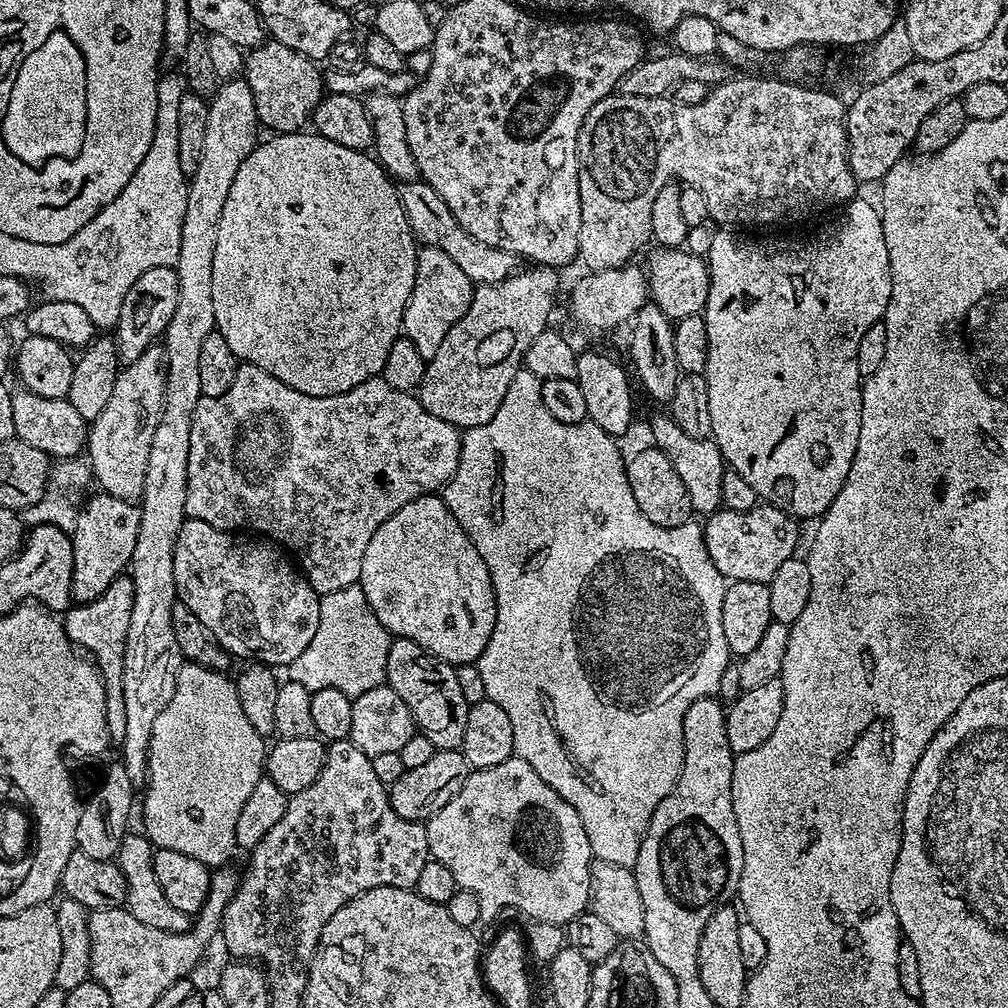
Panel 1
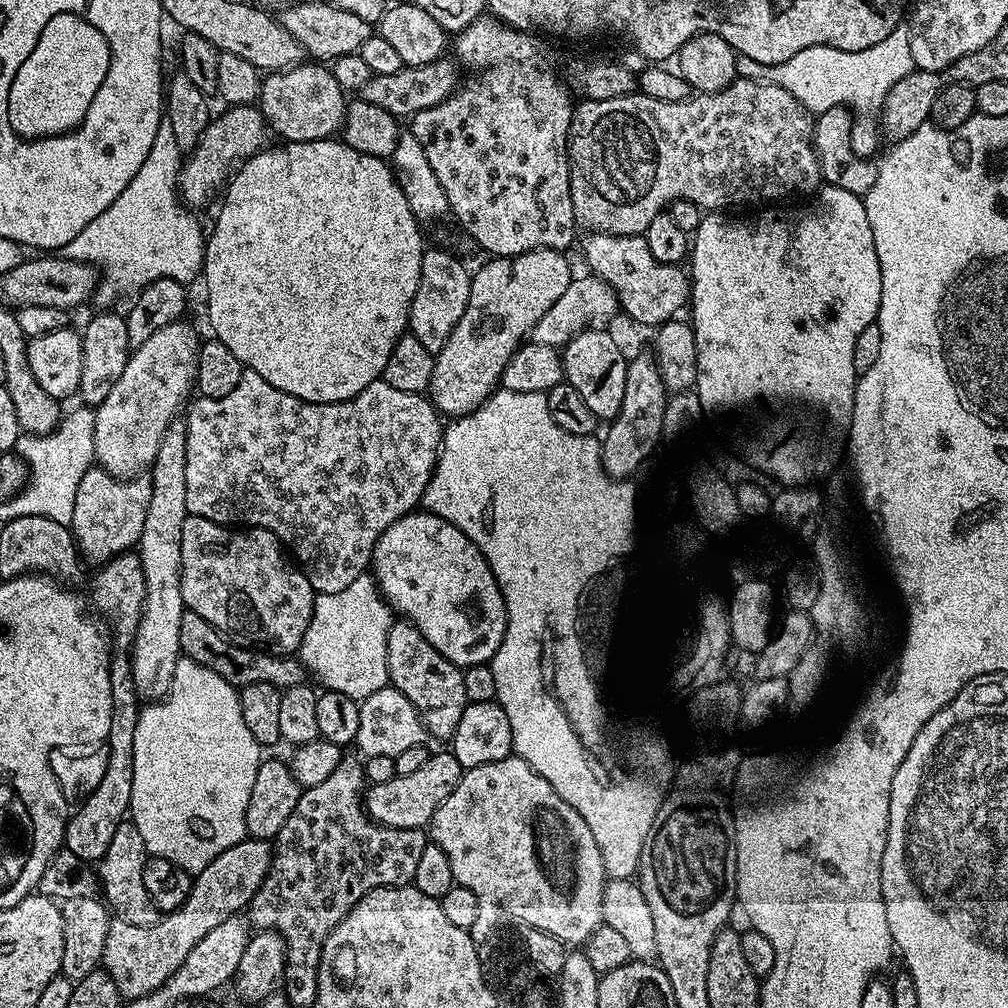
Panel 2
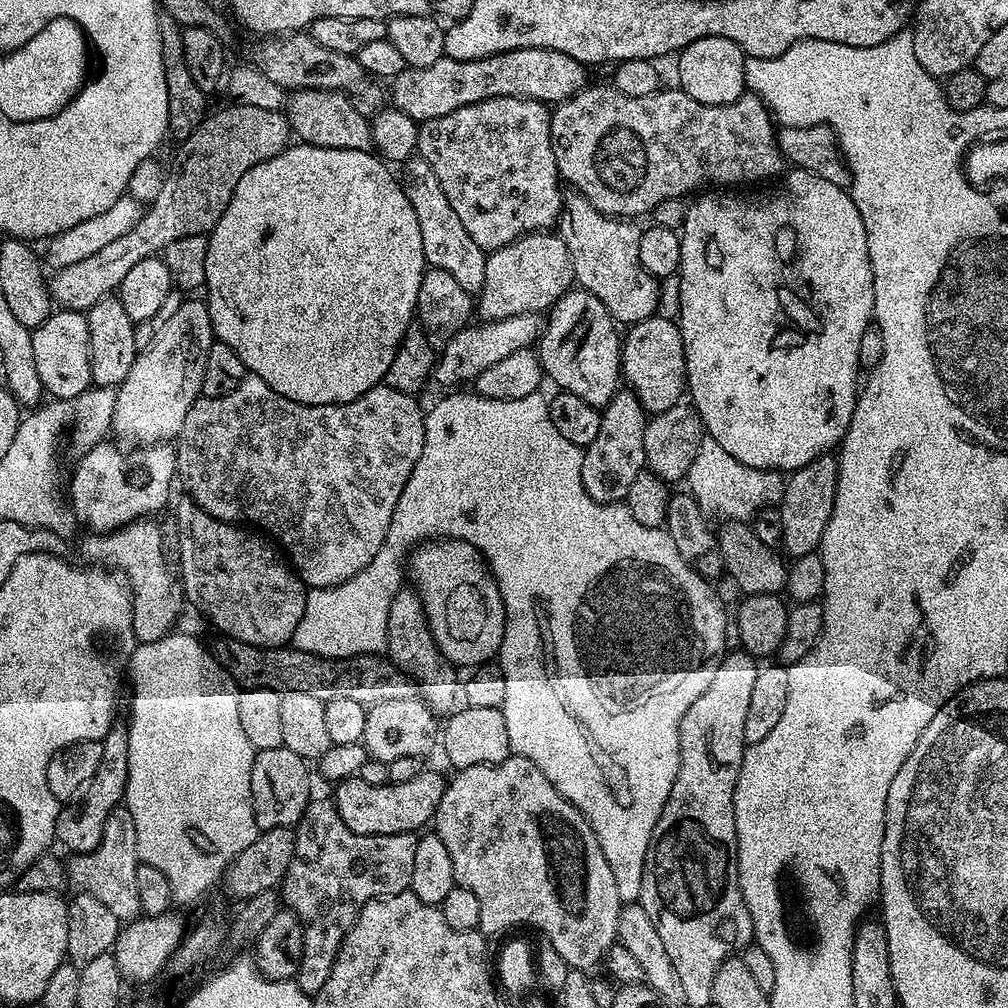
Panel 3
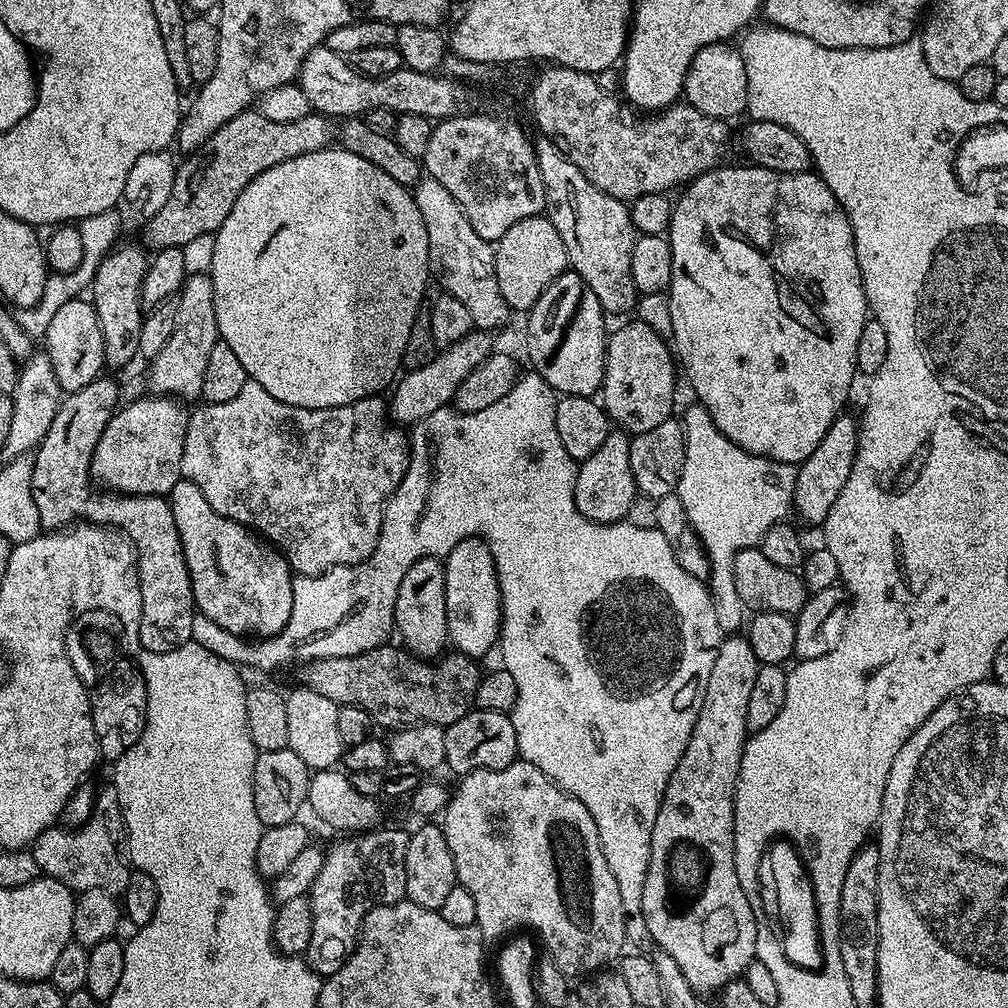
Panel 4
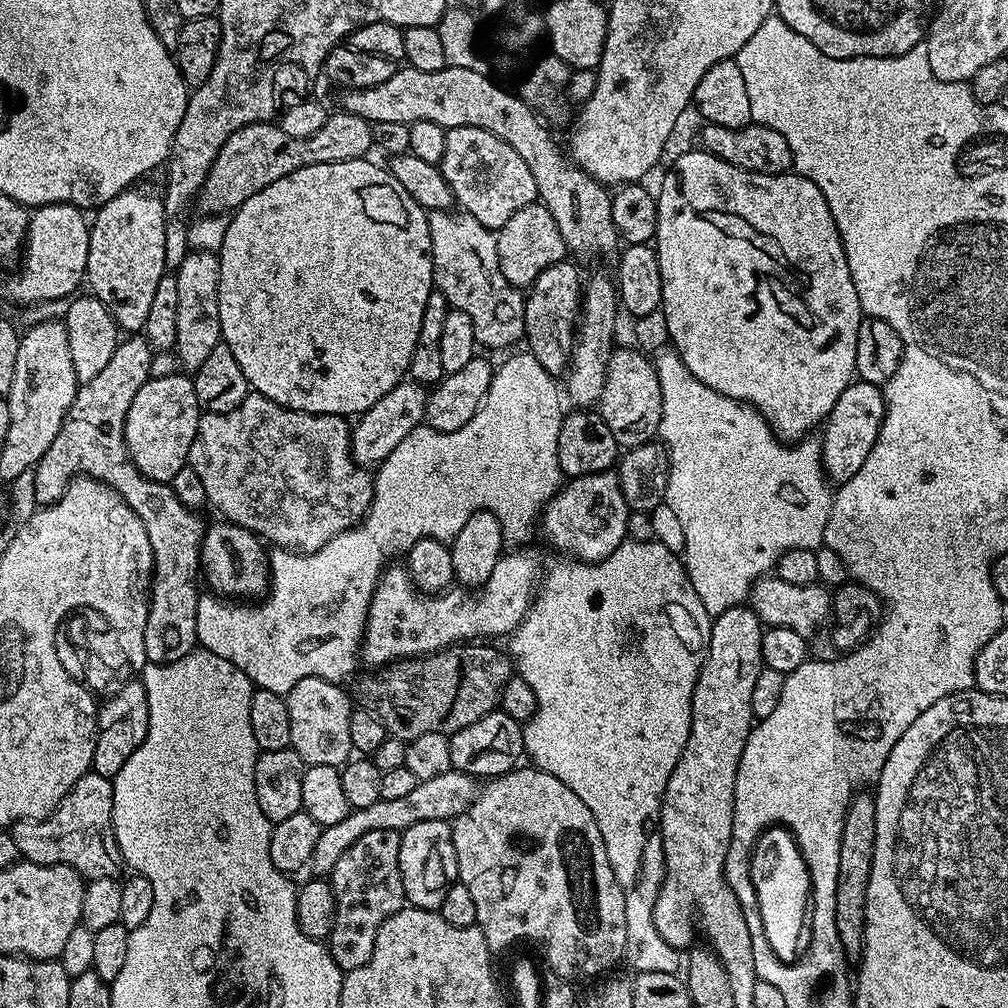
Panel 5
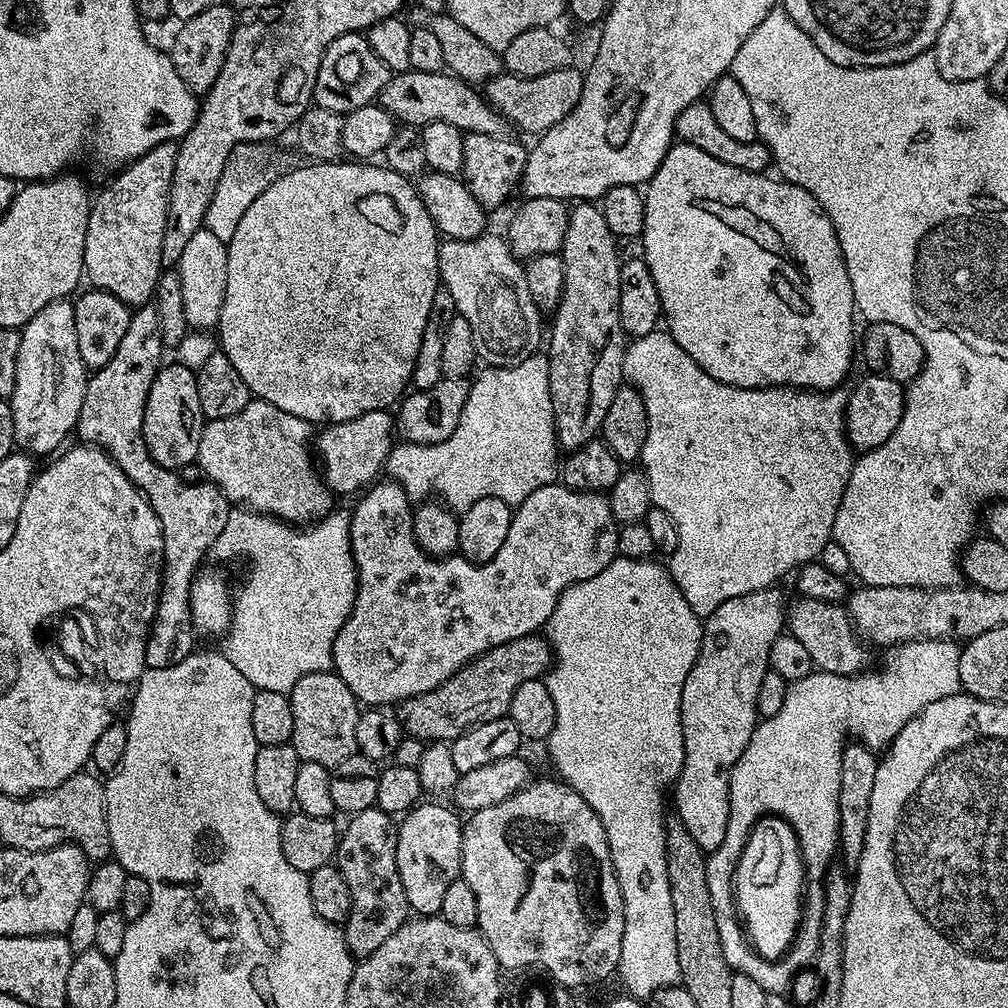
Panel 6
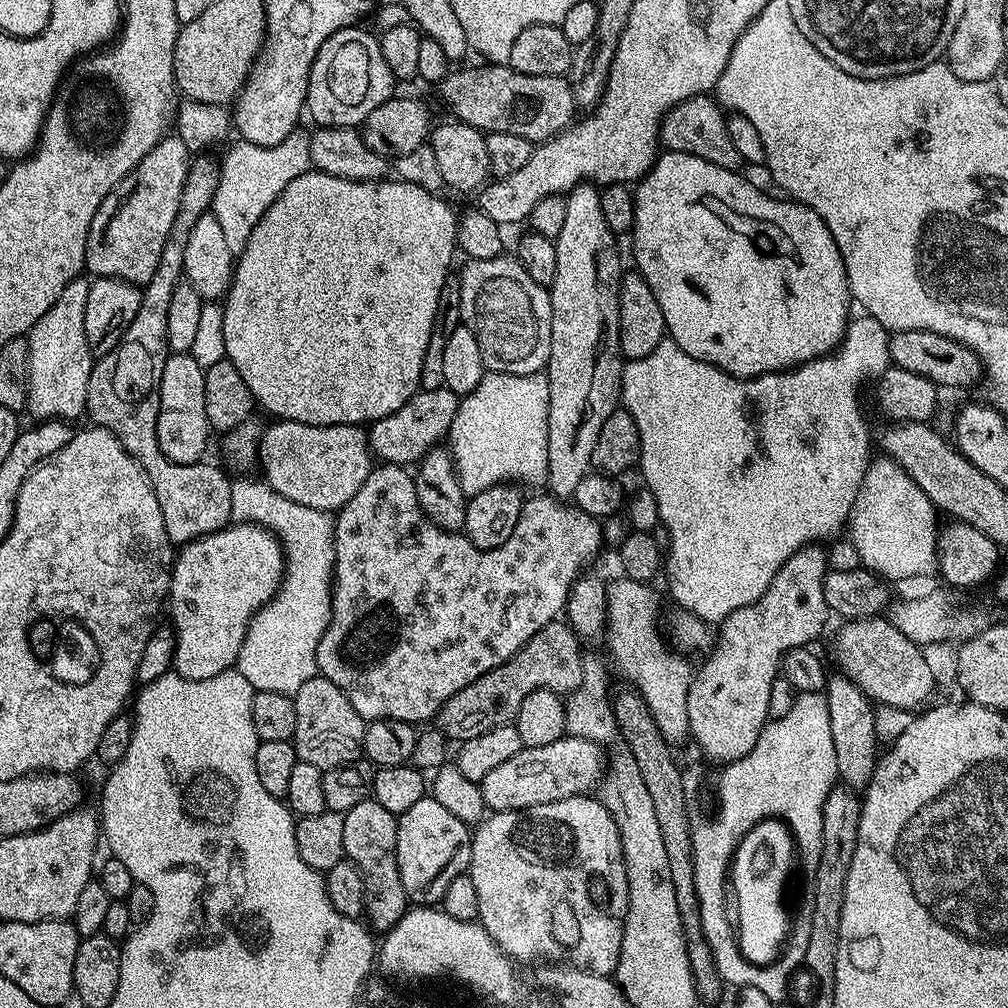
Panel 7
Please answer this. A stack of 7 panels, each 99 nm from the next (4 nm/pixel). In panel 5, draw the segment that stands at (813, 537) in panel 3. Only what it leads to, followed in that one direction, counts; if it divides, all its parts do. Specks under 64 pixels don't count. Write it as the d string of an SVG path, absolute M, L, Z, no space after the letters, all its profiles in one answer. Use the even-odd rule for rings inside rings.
M856 378L846 390L838 397L838 402L834 402L834 410L830 410L827 420L822 425L822 433L819 437L820 457L824 463L824 474L828 477L833 485L839 486L844 484L854 474L858 474L858 469L862 462L866 462L870 450L874 450L874 442L878 442L878 430L884 421L884 389L881 385L871 384L865 380Z

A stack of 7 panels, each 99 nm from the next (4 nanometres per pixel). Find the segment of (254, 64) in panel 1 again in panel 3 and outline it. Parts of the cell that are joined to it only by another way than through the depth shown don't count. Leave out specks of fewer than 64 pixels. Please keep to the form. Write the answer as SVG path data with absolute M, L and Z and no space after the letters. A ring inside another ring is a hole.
M301 88L286 100L286 115L291 135L297 141L330 150L369 151L373 147L372 125L369 117L354 110L351 95L330 90Z

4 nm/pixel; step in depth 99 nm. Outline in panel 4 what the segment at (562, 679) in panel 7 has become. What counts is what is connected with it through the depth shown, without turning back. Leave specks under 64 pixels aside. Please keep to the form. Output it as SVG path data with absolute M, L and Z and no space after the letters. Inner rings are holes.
M385 642L374 650L353 656L301 663L299 683L314 690L314 694L330 698L330 702L366 710L372 716L373 725L381 724L387 730L407 728L409 724L447 726L473 711L482 675L482 668L473 657L452 650L433 663L393 644Z

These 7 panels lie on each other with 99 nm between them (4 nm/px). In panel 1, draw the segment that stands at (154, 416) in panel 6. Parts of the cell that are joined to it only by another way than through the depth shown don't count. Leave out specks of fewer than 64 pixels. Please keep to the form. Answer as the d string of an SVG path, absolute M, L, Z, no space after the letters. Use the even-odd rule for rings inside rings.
M103 490L97 491L97 496L92 496L88 501L83 501L82 507L76 513L76 525L70 534L72 537L72 549L74 550L74 572L72 574L72 599L76 604L89 604L94 602L102 594L102 590L106 590L106 586L110 586L110 582L114 582L114 578L118 578L132 563L132 555L134 554L134 542L138 542L138 526L140 525L140 509L131 500L123 500L122 498L114 498Z

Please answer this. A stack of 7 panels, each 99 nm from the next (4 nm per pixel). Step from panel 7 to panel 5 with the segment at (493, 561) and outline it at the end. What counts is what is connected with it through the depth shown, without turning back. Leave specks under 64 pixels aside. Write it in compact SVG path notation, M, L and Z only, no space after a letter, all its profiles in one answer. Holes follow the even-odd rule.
M615 471L595 472L585 476L571 477L561 487L560 491L544 505L542 513L542 528L544 524L544 536L557 548L558 551L564 552L565 557L573 560L583 560L586 564L594 564L597 560L604 560L618 546L624 543L628 536L628 507L622 494L620 486L620 477ZM512 550L501 555L498 566L494 566L490 578L475 590L465 590L460 586L453 586L439 594L425 594L412 587L412 580L408 576L407 567L385 567L378 586L372 595L368 621L364 627L364 639L360 642L359 659L364 660L373 669L394 664L397 660L411 660L417 656L431 656L444 648L450 648L465 642L484 642L488 636L504 636L516 631L516 627L524 621L524 615L538 591L538 577L542 567L536 561L532 552Z

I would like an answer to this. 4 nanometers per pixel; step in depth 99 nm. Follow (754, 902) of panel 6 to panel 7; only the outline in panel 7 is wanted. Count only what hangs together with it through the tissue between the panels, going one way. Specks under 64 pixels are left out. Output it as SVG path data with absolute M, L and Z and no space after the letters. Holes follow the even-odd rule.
M764 818L740 840L730 866L730 884L734 899L734 918L740 952L757 967L772 963L779 956L790 930L790 916L784 908L784 890L795 859L794 841L787 825L778 818Z

